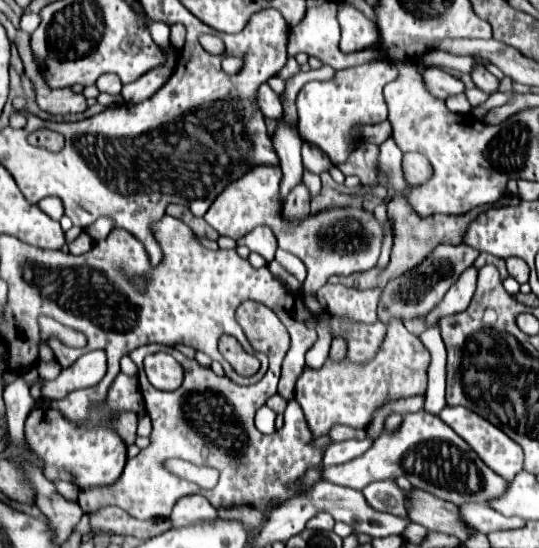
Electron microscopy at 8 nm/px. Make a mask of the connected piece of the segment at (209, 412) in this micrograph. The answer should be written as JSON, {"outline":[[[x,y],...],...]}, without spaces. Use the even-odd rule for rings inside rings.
{"outline":[[[247,300],[236,310],[236,321],[241,325],[253,349],[259,349],[269,358],[269,367],[265,377],[249,387],[241,387],[227,377],[217,377],[213,371],[201,367],[195,359],[187,359],[185,355],[173,351],[177,361],[185,369],[185,381],[179,389],[167,393],[157,391],[145,377],[143,359],[153,353],[149,347],[139,347],[129,357],[139,367],[139,385],[145,401],[145,411],[151,417],[153,431],[149,435],[149,445],[139,451],[137,457],[127,459],[127,465],[121,477],[113,485],[105,487],[89,487],[79,491],[79,505],[85,513],[93,513],[101,507],[115,505],[125,509],[135,519],[151,519],[151,517],[169,517],[177,499],[185,495],[205,495],[209,503],[219,507],[229,505],[253,505],[259,511],[265,511],[269,499],[277,497],[281,501],[301,493],[289,491],[287,485],[299,479],[309,467],[323,467],[321,449],[311,445],[311,435],[299,403],[289,401],[284,411],[284,423],[271,435],[263,435],[253,425],[255,411],[263,407],[267,397],[277,393],[277,381],[281,375],[283,359],[289,349],[290,337],[287,329],[276,314],[265,305]],[[169,457],[177,457],[195,465],[207,465],[219,471],[219,483],[207,491],[195,483],[181,481],[175,475],[163,469],[163,461]]]}

